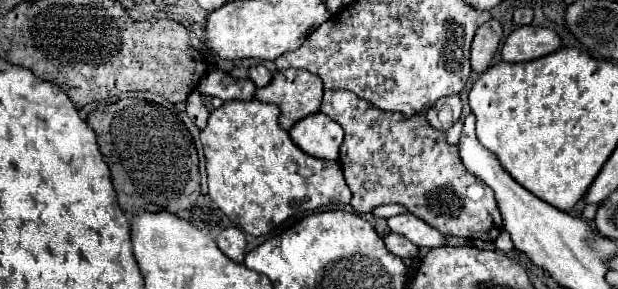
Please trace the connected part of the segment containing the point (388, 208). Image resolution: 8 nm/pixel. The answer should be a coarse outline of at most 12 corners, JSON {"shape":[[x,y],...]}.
{"shape":[[382,205],[374,207],[374,217],[392,217],[396,213],[404,213],[400,205]]}

